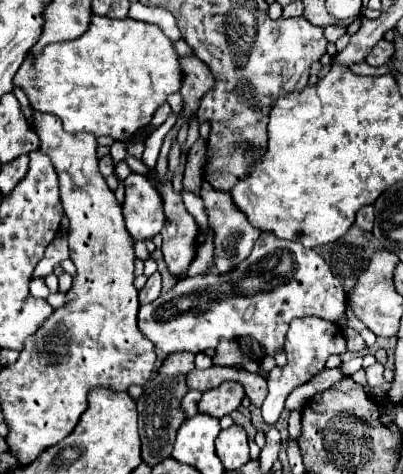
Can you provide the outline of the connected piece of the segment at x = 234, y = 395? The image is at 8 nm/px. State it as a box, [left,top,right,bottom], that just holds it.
[197,382,245,418]

